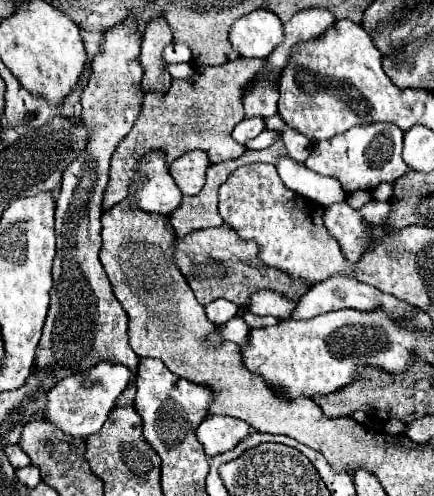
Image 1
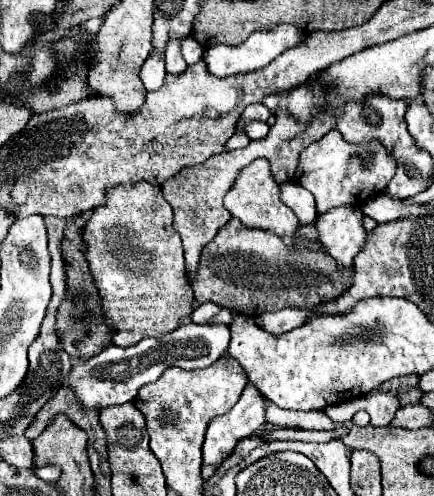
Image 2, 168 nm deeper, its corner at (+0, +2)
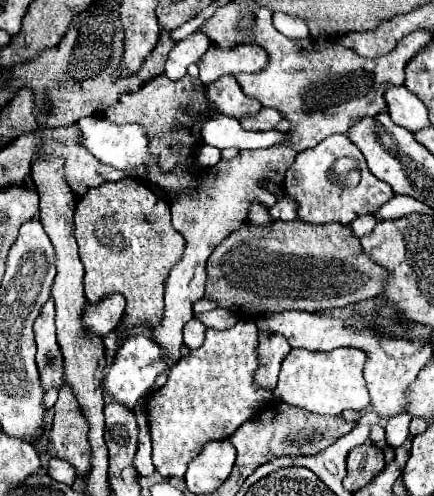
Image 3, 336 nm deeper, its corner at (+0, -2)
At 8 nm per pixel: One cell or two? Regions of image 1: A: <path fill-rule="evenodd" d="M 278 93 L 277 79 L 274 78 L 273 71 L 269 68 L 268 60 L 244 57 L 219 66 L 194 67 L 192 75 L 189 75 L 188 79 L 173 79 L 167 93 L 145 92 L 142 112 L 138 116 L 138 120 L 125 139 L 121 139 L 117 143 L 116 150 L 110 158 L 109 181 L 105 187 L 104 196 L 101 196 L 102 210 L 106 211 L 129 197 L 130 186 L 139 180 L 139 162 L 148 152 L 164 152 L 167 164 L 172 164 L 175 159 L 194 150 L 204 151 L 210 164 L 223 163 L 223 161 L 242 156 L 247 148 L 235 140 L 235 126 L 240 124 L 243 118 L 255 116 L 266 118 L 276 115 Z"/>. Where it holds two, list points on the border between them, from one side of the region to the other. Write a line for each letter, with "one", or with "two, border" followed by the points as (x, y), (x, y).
A: two, border (274, 78), (259, 77), (244, 91), (242, 105), (245, 117)

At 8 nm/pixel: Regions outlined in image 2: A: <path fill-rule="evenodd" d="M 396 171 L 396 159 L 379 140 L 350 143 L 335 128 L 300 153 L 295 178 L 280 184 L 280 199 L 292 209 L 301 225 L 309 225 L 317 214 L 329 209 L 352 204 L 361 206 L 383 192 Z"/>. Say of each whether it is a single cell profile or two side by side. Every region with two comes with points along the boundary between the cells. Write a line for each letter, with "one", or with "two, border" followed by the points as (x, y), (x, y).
A: two, border (294, 179), (314, 198), (315, 211), (317, 213)

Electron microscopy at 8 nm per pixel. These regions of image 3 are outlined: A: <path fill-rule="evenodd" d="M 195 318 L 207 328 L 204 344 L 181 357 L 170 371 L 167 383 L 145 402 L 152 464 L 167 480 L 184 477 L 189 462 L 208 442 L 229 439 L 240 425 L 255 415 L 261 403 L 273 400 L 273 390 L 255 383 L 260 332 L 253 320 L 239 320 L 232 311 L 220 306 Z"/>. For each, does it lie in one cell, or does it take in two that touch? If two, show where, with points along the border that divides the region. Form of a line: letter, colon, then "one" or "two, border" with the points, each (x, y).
A: two, border (238, 319), (229, 328), (223, 330), (207, 328)

